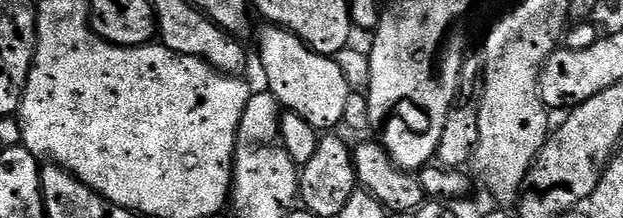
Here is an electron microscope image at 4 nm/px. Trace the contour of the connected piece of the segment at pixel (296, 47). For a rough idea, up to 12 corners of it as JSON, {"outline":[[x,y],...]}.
{"outline":[[285,28],[258,56],[283,109],[319,130],[342,124],[352,95],[340,66]]}

